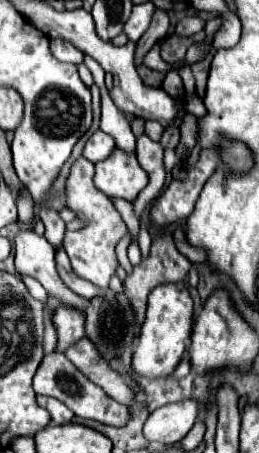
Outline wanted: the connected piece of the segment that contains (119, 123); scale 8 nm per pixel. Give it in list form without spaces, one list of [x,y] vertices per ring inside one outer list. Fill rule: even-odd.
[[[101,89],[101,105],[103,105],[103,115],[101,115],[101,131],[105,131],[107,135],[111,135],[115,139],[115,143],[127,151],[135,149],[135,137],[131,133],[131,125],[127,121],[127,117],[113,105],[107,89]]]

